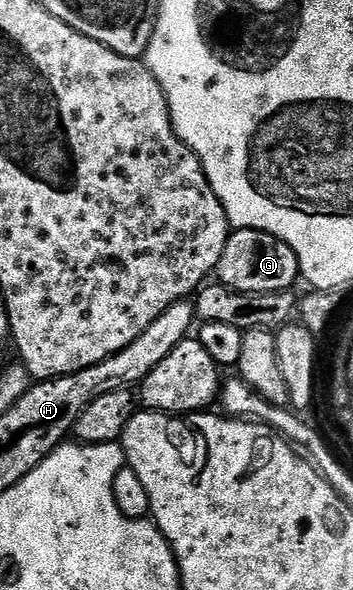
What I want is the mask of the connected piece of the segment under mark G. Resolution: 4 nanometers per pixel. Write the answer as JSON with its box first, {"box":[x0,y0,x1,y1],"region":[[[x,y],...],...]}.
{"box":[216,229,299,294],"region":[[[235,229],[224,244],[216,278],[221,285],[227,286],[235,294],[252,292],[280,292],[291,289],[299,281],[298,257],[284,240],[263,230]]]}

